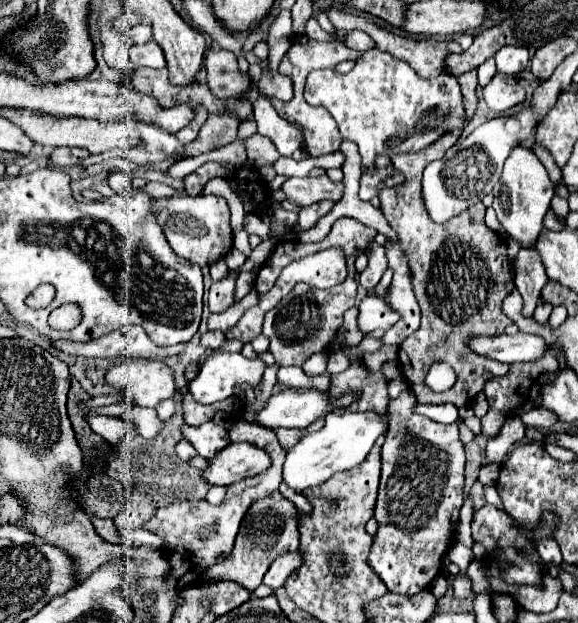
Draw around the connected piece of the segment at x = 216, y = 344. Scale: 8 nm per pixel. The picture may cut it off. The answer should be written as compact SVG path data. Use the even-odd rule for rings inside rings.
M209 330L203 334L201 338L201 345L205 348L212 350L218 349L226 342L226 338L221 331L211 331Z

